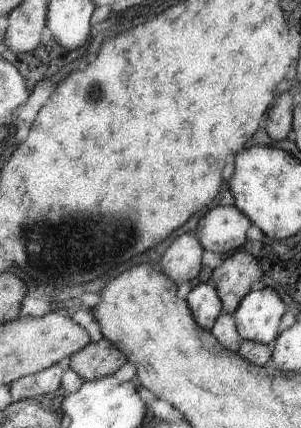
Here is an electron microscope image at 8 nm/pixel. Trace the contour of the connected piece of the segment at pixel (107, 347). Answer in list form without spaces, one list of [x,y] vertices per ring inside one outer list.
[[[105,337],[99,342],[90,342],[69,359],[69,366],[85,381],[102,379],[122,369],[128,358]]]

